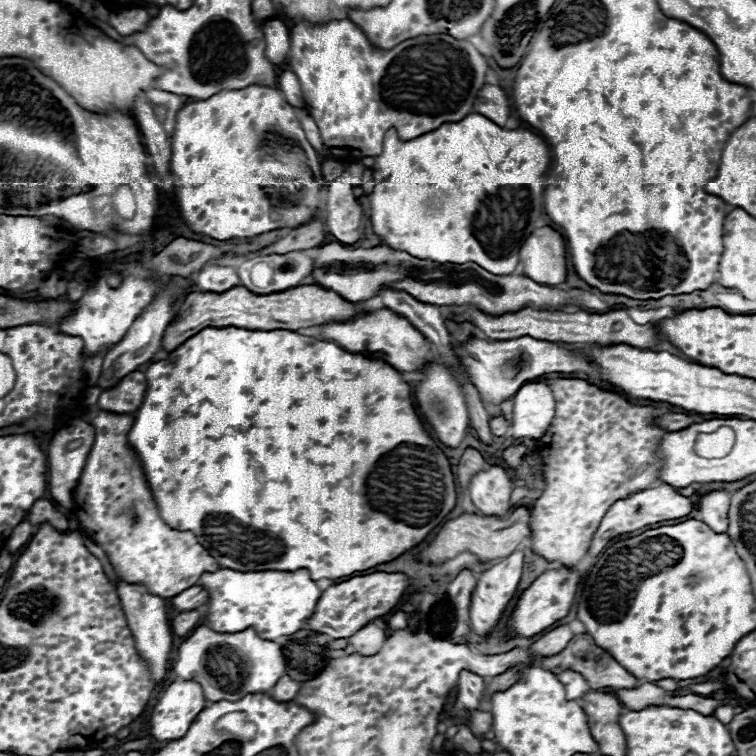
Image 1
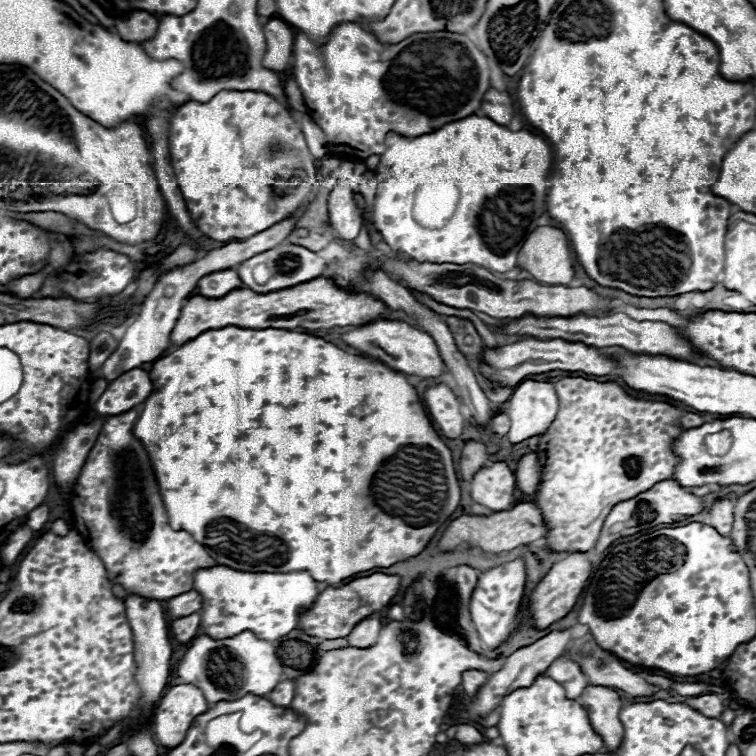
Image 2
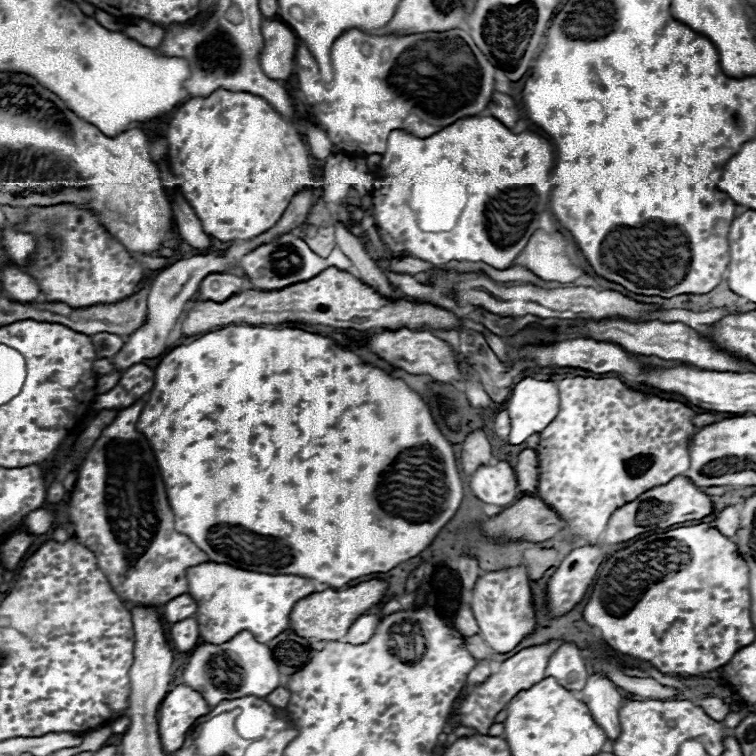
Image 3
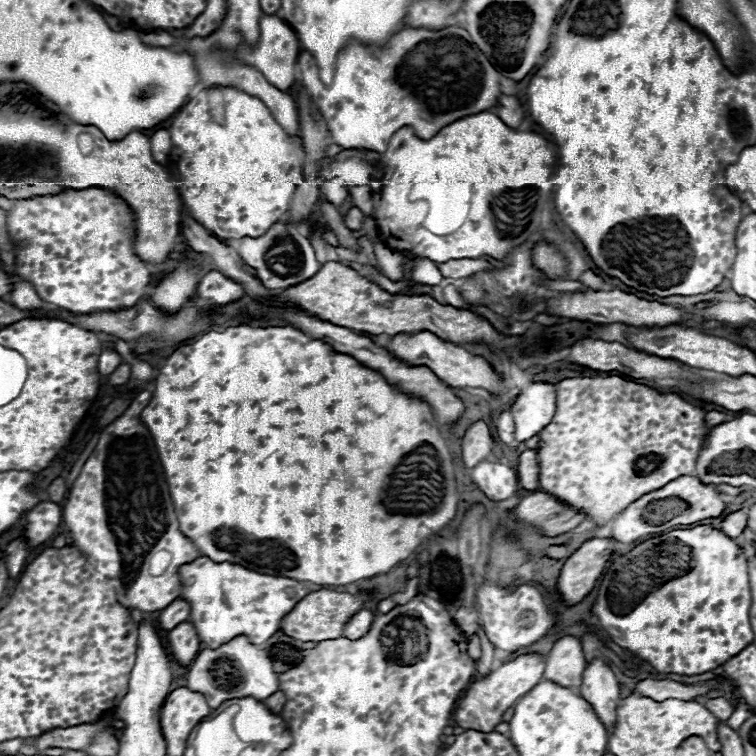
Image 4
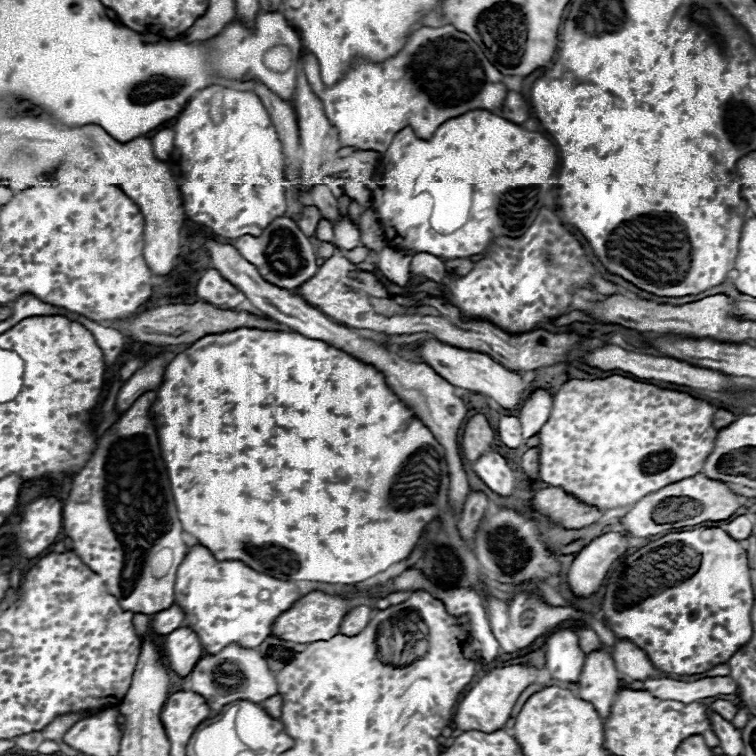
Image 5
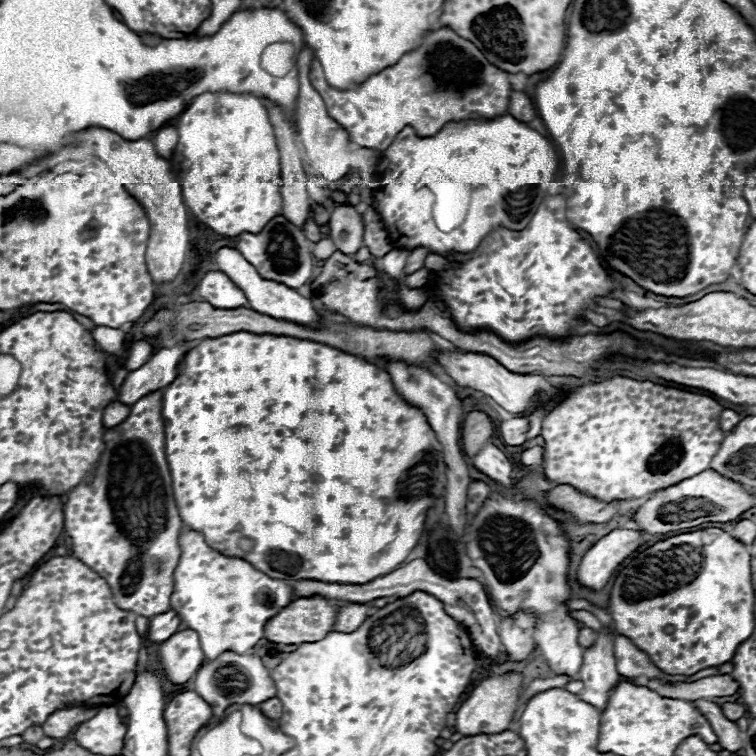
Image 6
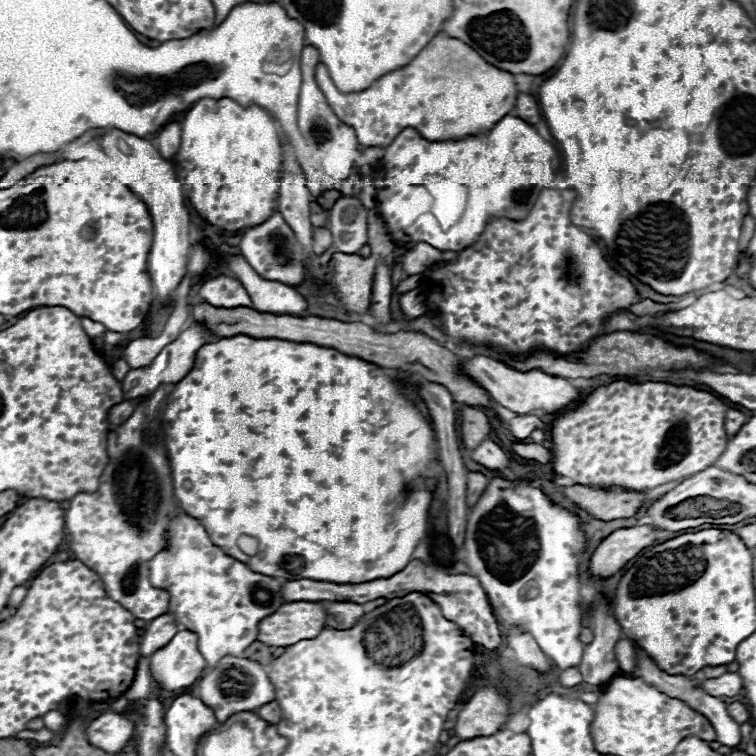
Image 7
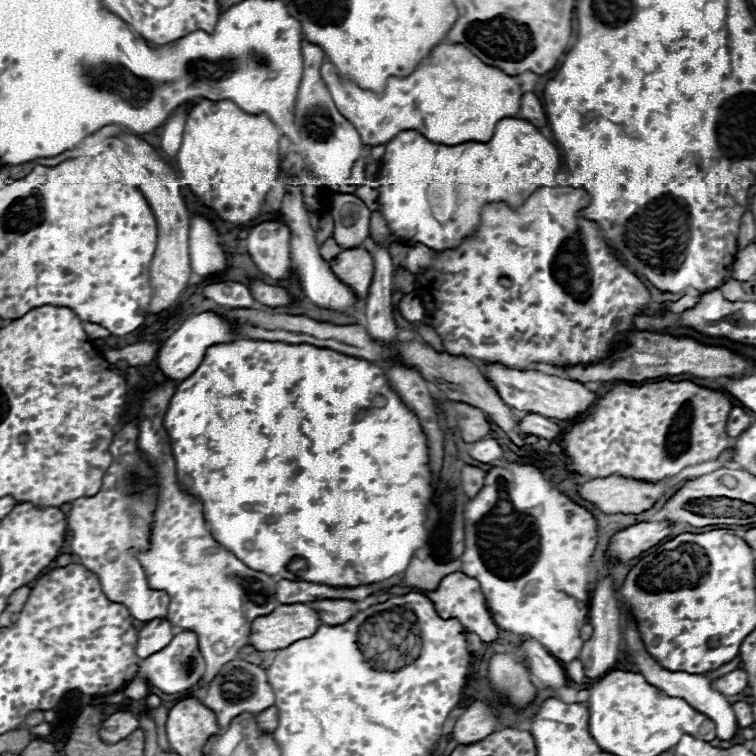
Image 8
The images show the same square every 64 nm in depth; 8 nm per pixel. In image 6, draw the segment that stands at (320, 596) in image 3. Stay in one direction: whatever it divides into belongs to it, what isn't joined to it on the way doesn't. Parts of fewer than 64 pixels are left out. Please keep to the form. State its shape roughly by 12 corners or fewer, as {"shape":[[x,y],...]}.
{"shape":[[298,598],[268,620],[276,644],[316,642],[332,630],[336,604]]}

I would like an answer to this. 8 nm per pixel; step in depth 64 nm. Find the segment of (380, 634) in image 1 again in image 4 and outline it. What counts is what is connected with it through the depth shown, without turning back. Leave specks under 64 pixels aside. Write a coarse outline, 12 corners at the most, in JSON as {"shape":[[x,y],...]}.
{"shape":[[362,608],[346,622],[342,634],[350,640],[370,630],[374,614]]}

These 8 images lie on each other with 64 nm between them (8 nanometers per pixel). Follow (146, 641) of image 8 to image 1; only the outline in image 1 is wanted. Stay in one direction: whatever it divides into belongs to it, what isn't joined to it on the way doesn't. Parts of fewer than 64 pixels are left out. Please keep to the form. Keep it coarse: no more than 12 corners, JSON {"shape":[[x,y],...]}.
{"shape":[[196,584],[172,598],[174,612],[196,610],[208,592]]}

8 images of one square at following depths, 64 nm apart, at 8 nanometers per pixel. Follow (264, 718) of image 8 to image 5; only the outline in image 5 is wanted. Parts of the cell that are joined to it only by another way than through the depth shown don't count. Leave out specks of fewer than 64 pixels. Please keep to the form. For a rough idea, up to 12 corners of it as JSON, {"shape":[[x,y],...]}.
{"shape":[[282,698],[264,700],[262,706],[272,718],[280,718]]}

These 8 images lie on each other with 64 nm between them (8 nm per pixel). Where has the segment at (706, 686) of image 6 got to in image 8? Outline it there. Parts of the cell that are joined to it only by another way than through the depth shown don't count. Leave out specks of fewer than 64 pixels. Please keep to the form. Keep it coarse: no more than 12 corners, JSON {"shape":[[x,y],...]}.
{"shape":[[742,668],[712,680],[712,688],[726,696],[740,694],[748,686]]}

